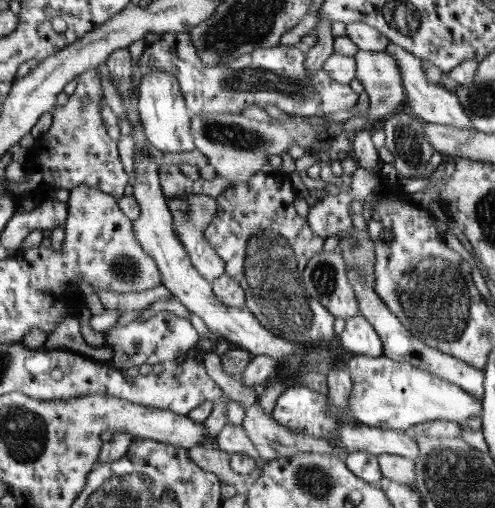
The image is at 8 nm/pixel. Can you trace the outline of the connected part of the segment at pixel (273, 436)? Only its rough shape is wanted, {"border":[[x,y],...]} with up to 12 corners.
{"border":[[261,400],[246,407],[242,427],[261,464],[312,452],[344,461],[349,453],[325,438],[298,434],[264,413]]}

